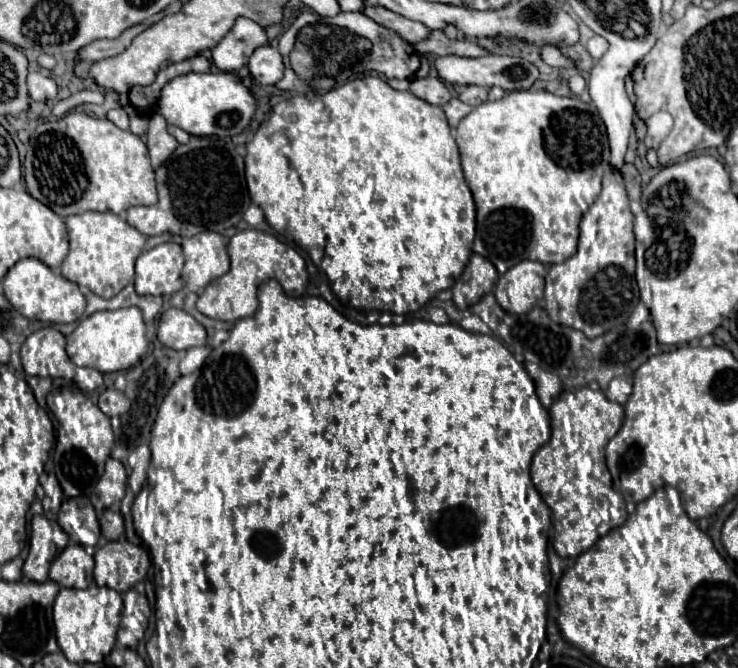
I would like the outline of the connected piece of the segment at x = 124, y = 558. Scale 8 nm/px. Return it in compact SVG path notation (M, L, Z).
M126 539L108 541L94 553L94 581L99 587L110 587L126 593L134 583L142 581L151 566L150 554L140 545Z

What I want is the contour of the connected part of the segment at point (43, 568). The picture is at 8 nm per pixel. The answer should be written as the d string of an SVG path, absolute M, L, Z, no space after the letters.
M34 515L32 519L32 535L26 563L24 563L24 577L30 581L46 581L50 563L62 553L68 545L68 535L58 527L54 519L44 515Z

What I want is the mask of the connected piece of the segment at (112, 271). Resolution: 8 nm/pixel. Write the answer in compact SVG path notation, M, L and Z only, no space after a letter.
M86 211L66 217L60 215L60 219L66 225L69 240L68 257L62 263L62 275L66 279L78 283L80 287L88 287L104 299L114 297L122 291L122 287L126 287L126 283L134 281L134 263L146 243L146 237L138 229L130 227L112 211Z

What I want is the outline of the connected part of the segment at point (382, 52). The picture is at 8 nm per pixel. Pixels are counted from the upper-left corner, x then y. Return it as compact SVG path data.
M350 11L346 13L346 29L358 37L364 37L372 43L372 49L362 57L360 61L360 71L378 71L378 73L386 73L386 77L396 77L396 79L406 79L406 77L412 77L416 73L416 69L420 67L420 59L418 59L418 53L416 49L406 43L404 39L400 39L394 31L374 23L372 19L368 19L364 13L360 11Z

